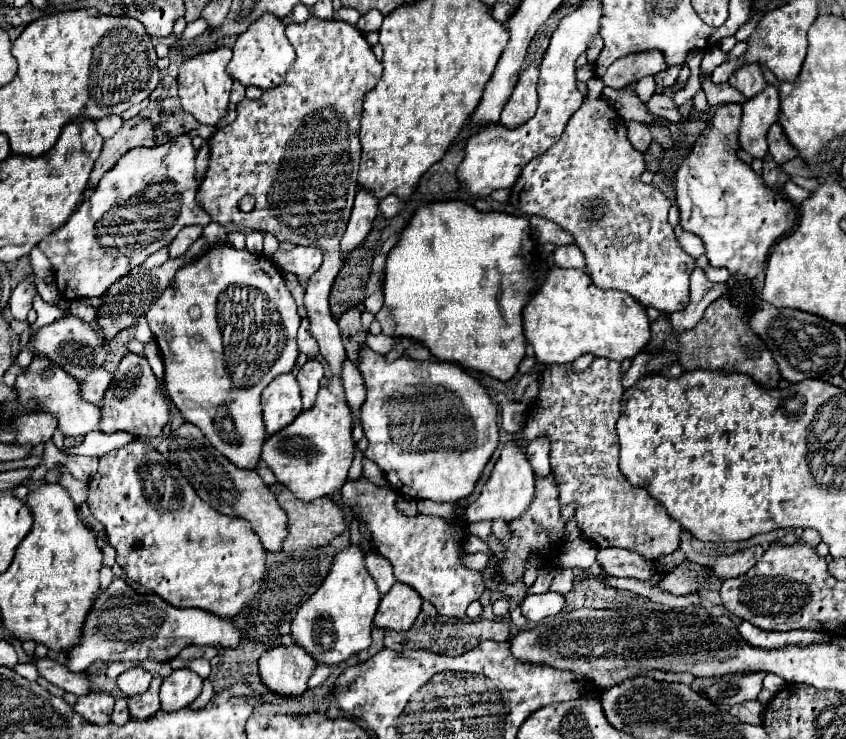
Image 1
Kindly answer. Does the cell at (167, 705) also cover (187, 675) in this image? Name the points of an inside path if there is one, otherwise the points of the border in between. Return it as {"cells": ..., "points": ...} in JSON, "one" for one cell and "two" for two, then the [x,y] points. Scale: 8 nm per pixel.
{"cells":"one","points":[[176,705],[179,692]]}

